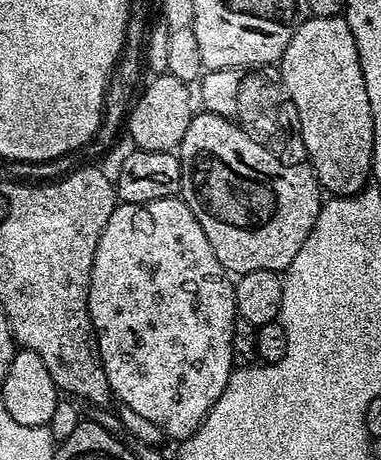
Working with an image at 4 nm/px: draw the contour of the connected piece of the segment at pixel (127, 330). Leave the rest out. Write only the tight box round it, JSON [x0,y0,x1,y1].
[89,196,238,439]

